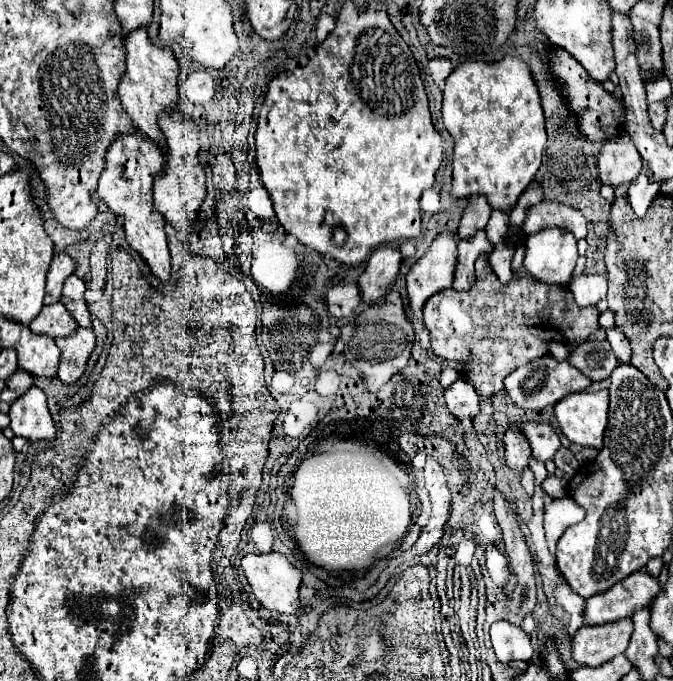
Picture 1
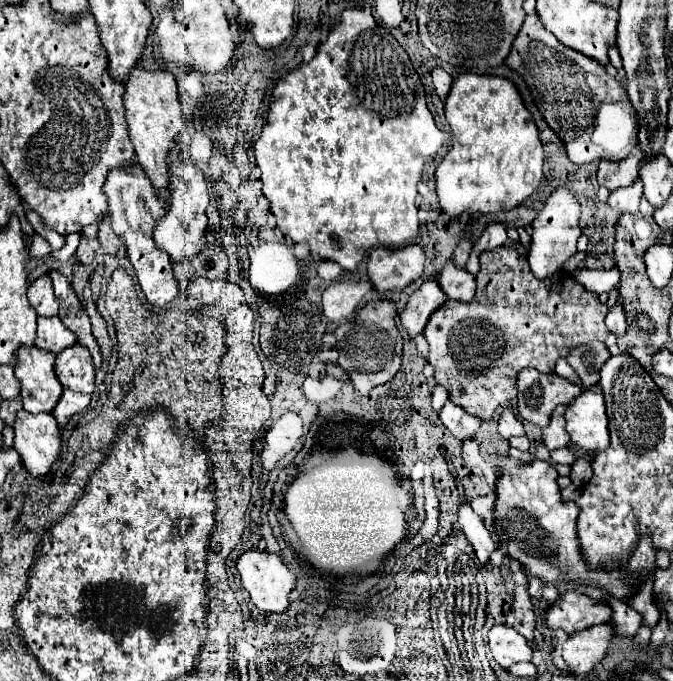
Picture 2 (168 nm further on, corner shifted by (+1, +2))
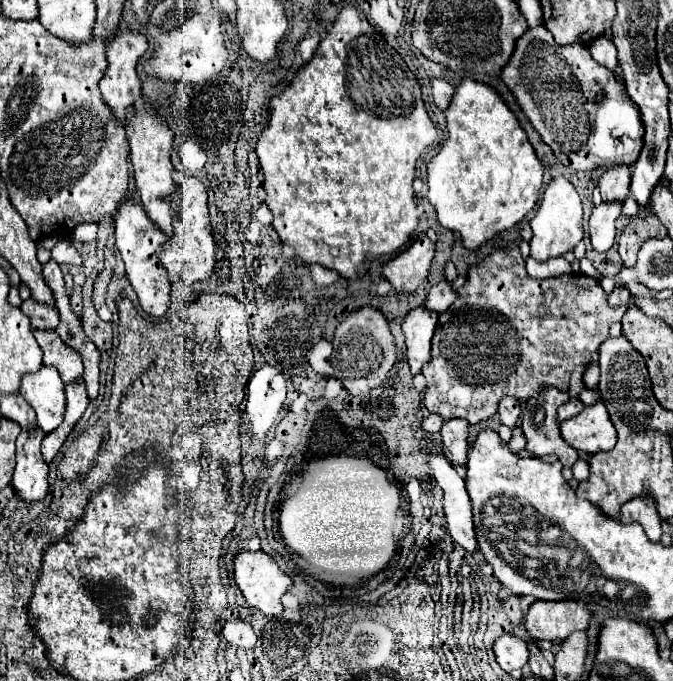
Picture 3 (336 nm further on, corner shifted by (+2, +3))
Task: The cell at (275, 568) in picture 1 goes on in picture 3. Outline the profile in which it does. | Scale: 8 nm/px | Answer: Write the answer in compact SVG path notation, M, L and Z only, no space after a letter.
M258 550L258 552L240 552L234 558L234 580L236 580L238 588L242 590L248 606L252 607L252 614L256 614L254 610L258 610L258 612L262 612L260 612L262 616L278 616L282 612L280 598L292 586L292 578L276 564L276 560L272 556L268 556L262 550Z

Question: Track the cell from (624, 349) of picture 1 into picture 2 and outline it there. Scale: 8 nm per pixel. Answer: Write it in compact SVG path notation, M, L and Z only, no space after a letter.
M613 305L605 317L605 325L609 327L611 333L615 333L617 337L621 337L627 329L627 323L625 323L625 309L621 305Z

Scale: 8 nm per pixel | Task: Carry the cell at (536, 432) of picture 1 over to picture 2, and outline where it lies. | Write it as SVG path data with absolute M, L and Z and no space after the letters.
M559 405L559 409L555 409L555 413L551 415L551 423L549 427L543 431L545 437L545 447L549 451L559 449L559 447L567 447L569 445L569 433L565 431L565 407Z

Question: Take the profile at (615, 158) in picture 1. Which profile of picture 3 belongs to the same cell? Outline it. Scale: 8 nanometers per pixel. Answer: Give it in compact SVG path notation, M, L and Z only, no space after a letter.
M618 166L618 168L608 168L598 182L598 190L602 194L604 202L612 200L626 200L628 190L630 190L630 166Z

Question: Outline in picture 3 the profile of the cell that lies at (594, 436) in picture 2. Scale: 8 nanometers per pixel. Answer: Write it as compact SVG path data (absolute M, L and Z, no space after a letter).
M602 400L586 406L578 416L564 420L560 432L572 448L588 454L610 450L616 444L616 430Z

